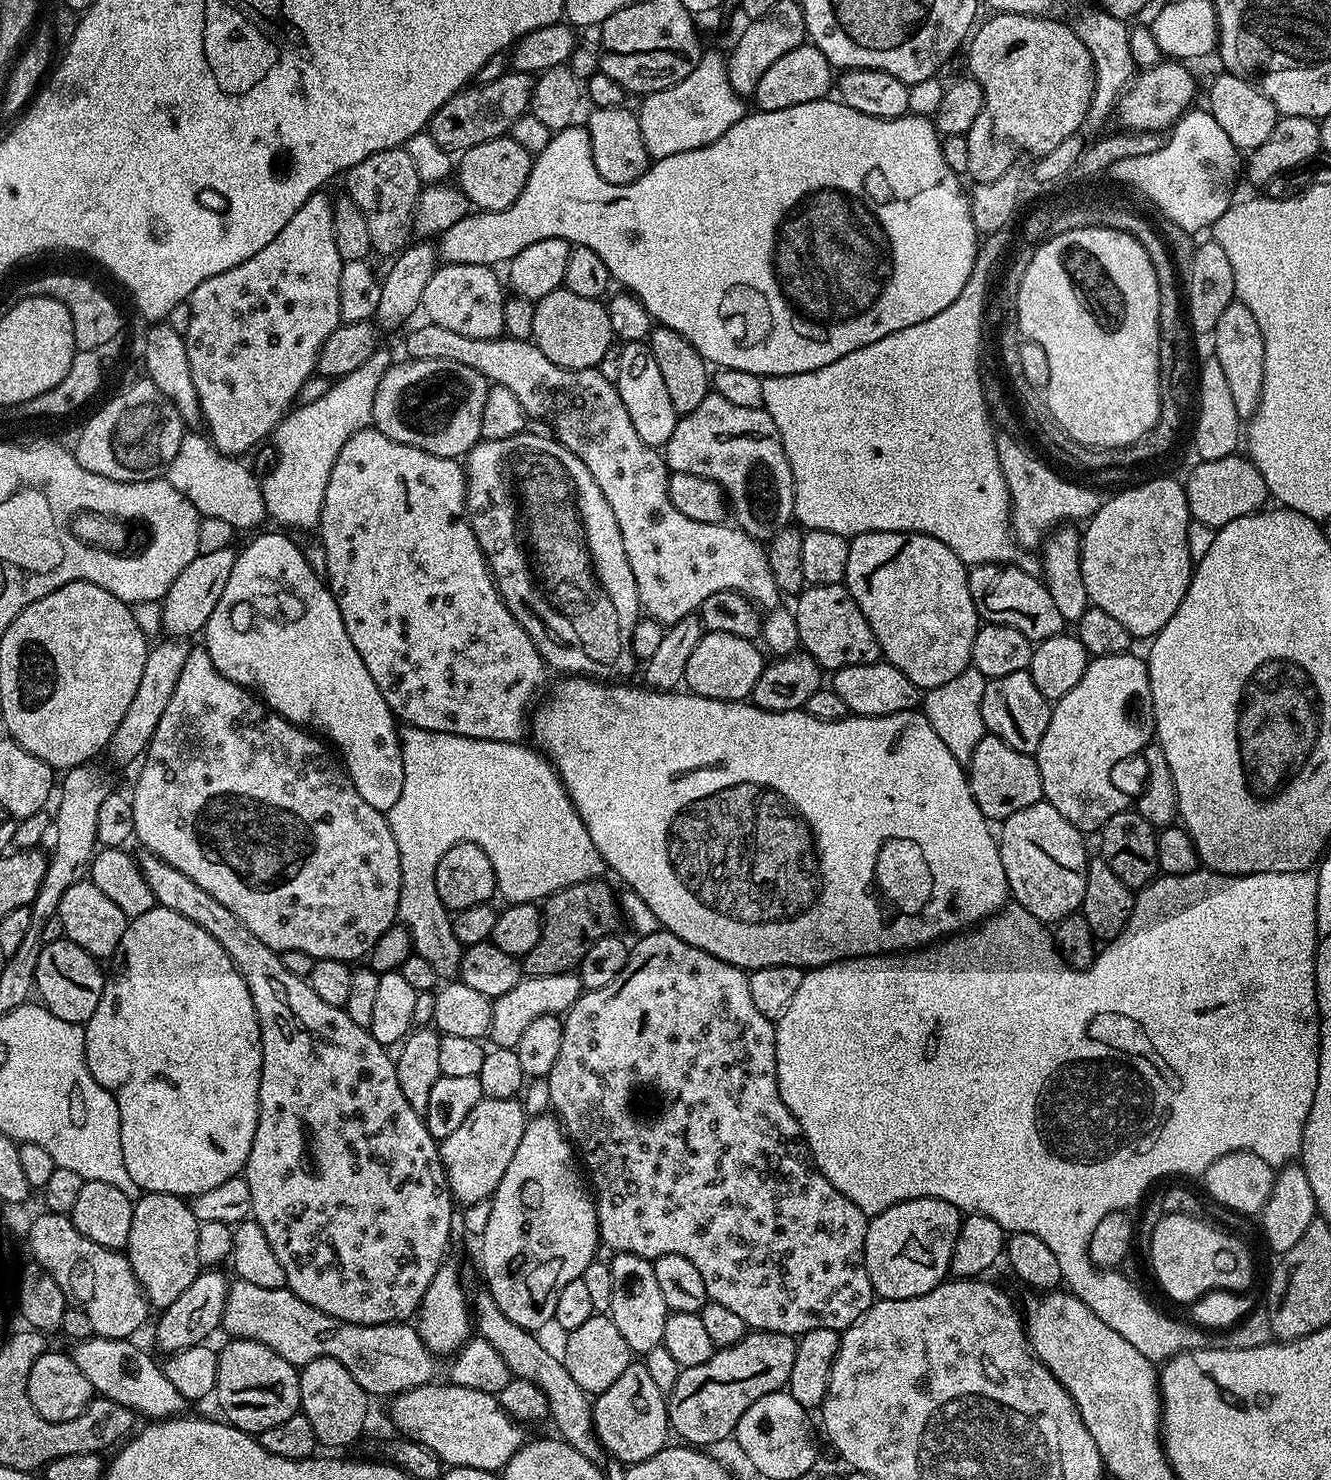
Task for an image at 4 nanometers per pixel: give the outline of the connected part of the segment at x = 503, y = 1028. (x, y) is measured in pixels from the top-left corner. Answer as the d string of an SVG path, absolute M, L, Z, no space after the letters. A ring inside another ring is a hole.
M575 971L524 976L514 990L506 990L506 994L492 1000L492 1017L488 1027L488 1036L493 1040L491 1043L498 1048L515 1048L518 1038L522 1038L522 1033L530 1026L530 1022L534 1022L534 1018L567 1013L581 995L580 977Z

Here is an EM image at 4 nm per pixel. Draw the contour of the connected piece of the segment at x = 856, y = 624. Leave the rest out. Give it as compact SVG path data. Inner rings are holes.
M813 584L805 587L804 591L795 597L794 604L800 648L816 659L821 669L833 673L839 668L866 666L881 659L878 638L874 638L870 622L866 622L858 602L854 602L844 584Z

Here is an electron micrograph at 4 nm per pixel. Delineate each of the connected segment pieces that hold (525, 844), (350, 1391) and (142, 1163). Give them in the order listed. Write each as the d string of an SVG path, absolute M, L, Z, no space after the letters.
M407 726L399 729L400 753L402 754L402 794L398 794L398 802L386 813L390 834L394 834L394 842L398 842L398 854L400 855L400 897L398 898L398 920L408 931L411 943L414 945L415 955L426 958L430 966L435 970L437 977L452 978L460 970L460 953L462 946L458 938L454 938L452 929L452 916L447 908L441 904L438 896L438 887L435 886L435 868L439 859L456 843L473 843L480 847L492 862L495 871L497 893L506 898L505 901L511 904L537 903L560 892L563 888L569 888L575 884L581 884L587 880L595 880L603 877L606 872L604 860L598 854L594 846L594 838L590 838L590 832L582 822L576 807L568 797L568 791L556 773L552 763L547 756L535 747L524 742L494 742L493 740L479 740L478 738L466 738L458 734L442 734L434 730L422 730L421 728L409 728Z
M314 1358L314 1362L303 1365L300 1373L300 1412L310 1418L317 1445L328 1448L344 1448L352 1444L364 1432L368 1424L368 1393L354 1382L350 1370L334 1358Z
M157 906L146 914L135 917L122 934L118 952L121 957L124 955L124 961L113 976L111 973L105 979L98 1010L94 1010L94 1014L84 1025L84 1053L88 1069L90 1074L94 1074L94 1082L105 1088L118 1106L122 1158L126 1162L126 1170L130 1170L130 1178L134 1178L134 1182L138 1182L144 1192L165 1192L181 1198L195 1198L198 1194L214 1190L214 1186L222 1186L222 1182L241 1175L248 1162L250 1146L254 1142L258 1126L262 1074L262 1042L254 1002L250 998L246 982L232 965L226 950L222 950L222 946L218 946L218 942L214 942L214 938L210 938L210 934L202 930L202 926L190 922L190 918L182 918L182 914L174 914L174 910Z

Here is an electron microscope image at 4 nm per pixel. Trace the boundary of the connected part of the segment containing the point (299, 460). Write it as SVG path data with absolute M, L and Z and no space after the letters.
M373 358L362 362L357 370L331 383L322 397L310 404L296 406L280 421L272 435L276 448L276 464L261 479L263 504L267 517L287 528L315 529L321 518L330 470L337 461L338 451L346 441L372 424L374 394L378 382L391 367L391 361Z

